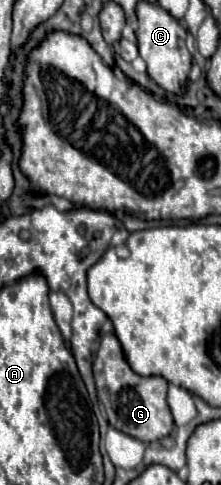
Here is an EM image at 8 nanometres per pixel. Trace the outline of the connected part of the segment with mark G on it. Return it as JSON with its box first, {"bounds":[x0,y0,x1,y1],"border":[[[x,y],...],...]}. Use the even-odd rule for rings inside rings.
{"bounds":[93,333,173,443],"border":[[[99,333],[99,349],[93,359],[93,375],[97,397],[107,413],[109,423],[115,429],[149,443],[159,441],[171,433],[173,417],[165,401],[167,381],[163,377],[141,377],[135,371],[131,371],[115,335]]]}

